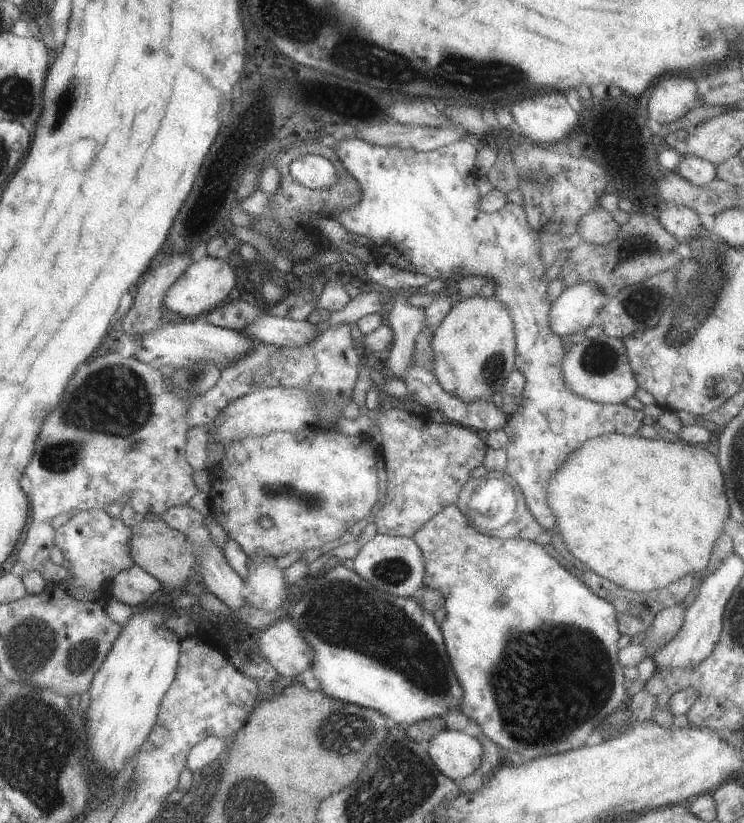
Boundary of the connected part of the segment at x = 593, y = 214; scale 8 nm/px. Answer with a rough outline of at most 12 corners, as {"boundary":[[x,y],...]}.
{"boundary":[[587,211],[576,226],[583,241],[604,245],[618,232],[610,212]]}

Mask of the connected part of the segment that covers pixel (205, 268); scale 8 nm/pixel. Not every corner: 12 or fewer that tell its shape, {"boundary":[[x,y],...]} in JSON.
{"boundary":[[207,255],[166,288],[165,308],[200,318],[245,281]]}

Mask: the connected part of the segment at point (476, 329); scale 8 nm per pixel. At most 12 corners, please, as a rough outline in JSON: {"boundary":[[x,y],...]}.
{"boundary":[[473,295],[432,332],[432,373],[491,401],[514,369],[509,311]]}

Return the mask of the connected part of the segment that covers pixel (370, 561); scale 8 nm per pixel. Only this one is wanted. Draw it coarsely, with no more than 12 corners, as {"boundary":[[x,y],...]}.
{"boundary":[[376,533],[351,570],[373,588],[411,598],[423,559],[411,537]]}

